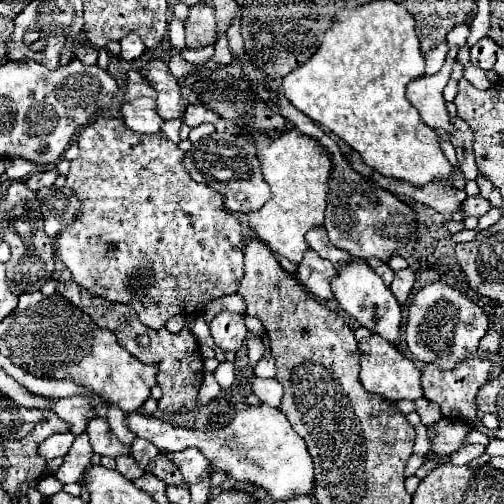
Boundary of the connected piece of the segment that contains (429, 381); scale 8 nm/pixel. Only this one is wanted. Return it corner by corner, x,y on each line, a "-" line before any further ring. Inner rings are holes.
475,354
475,356
467,358
461,366
457,366
453,370
439,370
437,366
427,364
425,370
423,370
423,376
421,376
423,396
427,400
439,404
447,418
461,418
461,420
467,420
469,424
473,424
473,420
475,420
475,394
487,382
487,376
491,372
493,360
501,360
503,362
503,358
499,354
497,356

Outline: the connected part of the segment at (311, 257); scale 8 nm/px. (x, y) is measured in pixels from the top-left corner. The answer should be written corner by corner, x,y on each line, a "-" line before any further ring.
307,250
305,258
301,260
301,264
297,264
297,272
295,278
315,296
323,298
323,300
331,300
333,292
331,292
331,278
335,276
335,266
321,258
315,250

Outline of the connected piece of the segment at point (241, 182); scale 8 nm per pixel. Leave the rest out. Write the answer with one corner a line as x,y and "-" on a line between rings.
213,132
211,136
195,142
183,158
183,166
195,182
203,182
225,198
225,208
229,212
251,212
259,210
269,198
271,190
261,176
261,166
255,156
255,148
241,136
229,132

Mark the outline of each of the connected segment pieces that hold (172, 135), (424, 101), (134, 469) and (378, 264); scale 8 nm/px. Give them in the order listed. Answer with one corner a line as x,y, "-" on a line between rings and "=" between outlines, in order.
169,120
169,122
163,122
161,132
165,132
165,134
169,136
169,140
171,140
173,144
177,144
177,142
179,142
179,128
181,128
181,124
183,124
183,120
=
451,48
443,68
437,74
421,76
415,82
407,84
407,92
405,92
407,100
419,110
421,120
433,130
443,130
443,132
453,130
451,122
449,122
449,114
445,110
443,88
449,82
455,56
457,56
457,48
=
119,456
115,459
116,469
127,478
127,480
135,480
139,476
145,474
145,468
141,468
133,456
=
369,260
369,266
383,278
383,282
389,286
391,284
391,280
393,280
393,270
387,266
387,262
383,262
383,260

